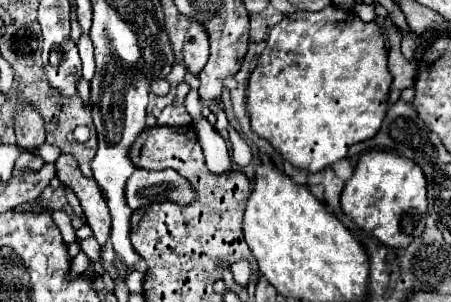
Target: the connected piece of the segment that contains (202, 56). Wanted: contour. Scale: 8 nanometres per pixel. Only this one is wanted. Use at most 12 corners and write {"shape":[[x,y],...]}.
{"shape":[[198,21],[186,31],[182,57],[194,75],[208,59],[208,31]]}

